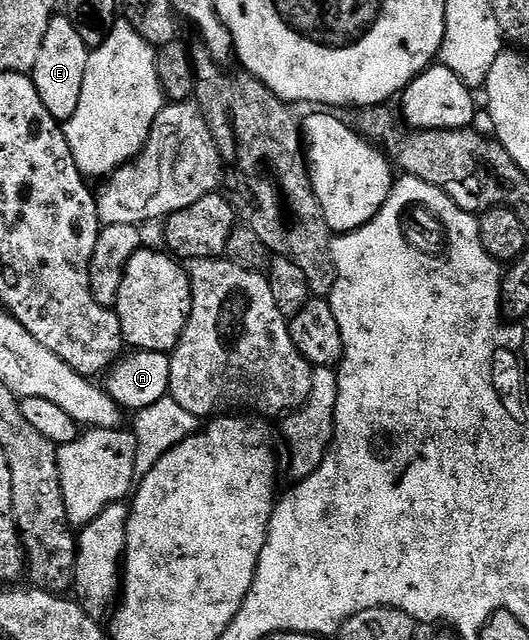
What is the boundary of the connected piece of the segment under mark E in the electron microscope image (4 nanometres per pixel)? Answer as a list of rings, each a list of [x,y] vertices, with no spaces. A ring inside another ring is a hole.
[[[54,16],[50,20],[31,77],[39,92],[39,100],[43,100],[43,108],[62,124],[75,116],[75,108],[79,108],[79,92],[83,92],[83,76],[87,72],[90,53],[68,16]]]

